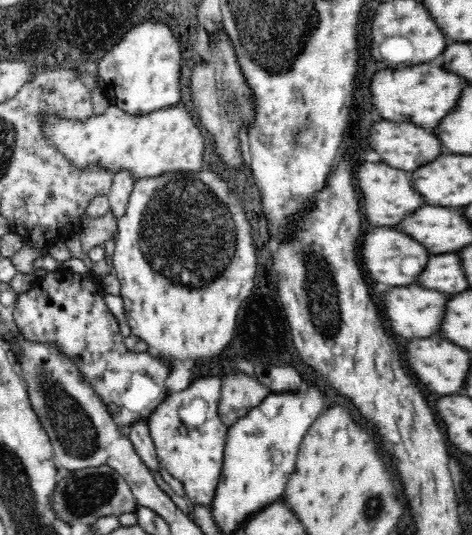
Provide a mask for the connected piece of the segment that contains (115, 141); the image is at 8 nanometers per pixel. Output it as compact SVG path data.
M109 106L103 114L93 114L85 121L65 119L53 111L46 111L40 115L40 127L47 145L55 147L77 169L103 169L114 176L119 171L129 171L134 184L139 180L161 178L163 174L197 172L203 166L205 138L183 106L147 116L129 115Z

